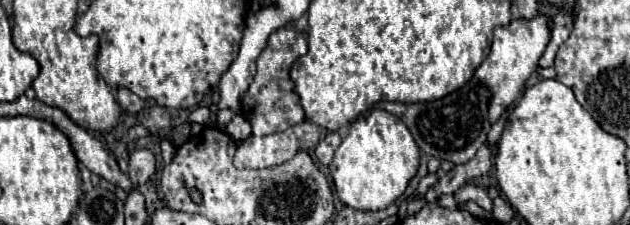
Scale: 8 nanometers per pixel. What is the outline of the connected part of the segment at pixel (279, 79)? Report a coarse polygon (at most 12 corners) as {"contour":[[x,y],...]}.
{"contour":[[293,26],[269,36],[243,98],[253,136],[305,120],[289,76],[307,54]]}

